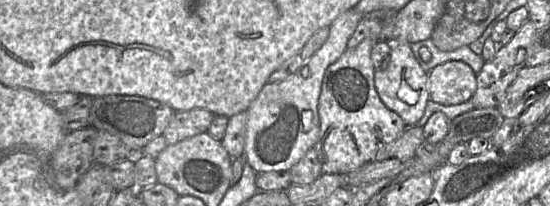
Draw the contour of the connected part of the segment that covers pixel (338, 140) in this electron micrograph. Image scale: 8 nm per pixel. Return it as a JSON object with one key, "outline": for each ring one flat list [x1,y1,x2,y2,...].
{"outline":[[366,38,356,47,347,48,325,72,318,104,319,139,314,146,322,174,348,174,358,169,374,160,380,149,398,139,408,127,385,106,375,88,371,50,377,42]]}

